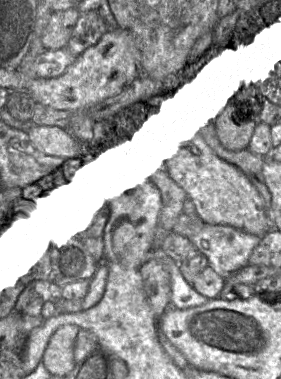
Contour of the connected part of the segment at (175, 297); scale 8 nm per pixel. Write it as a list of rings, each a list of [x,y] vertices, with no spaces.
[[[153,247],[153,256],[161,261],[170,274],[170,305],[178,309],[187,309],[205,304],[209,299],[194,289],[183,277],[177,262],[159,248]]]

